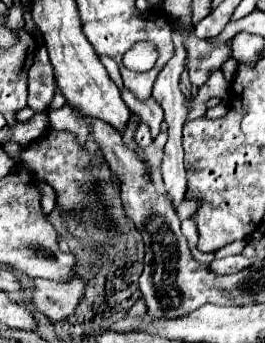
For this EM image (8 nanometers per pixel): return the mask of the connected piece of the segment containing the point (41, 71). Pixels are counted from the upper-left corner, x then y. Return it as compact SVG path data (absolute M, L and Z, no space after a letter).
M41 45L37 49L37 53L35 53L33 67L29 69L27 85L29 85L29 101L27 101L27 105L35 113L45 113L49 109L53 97L55 97L55 79L53 79L53 69L49 65L45 45Z

